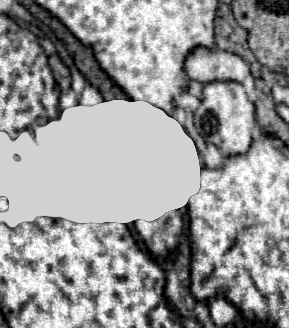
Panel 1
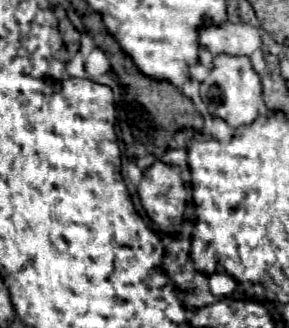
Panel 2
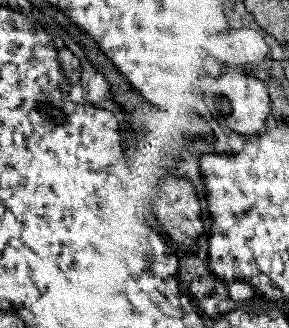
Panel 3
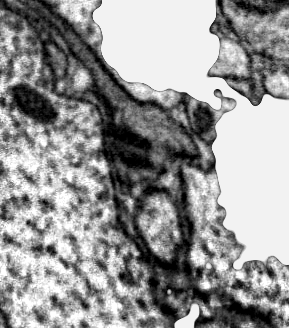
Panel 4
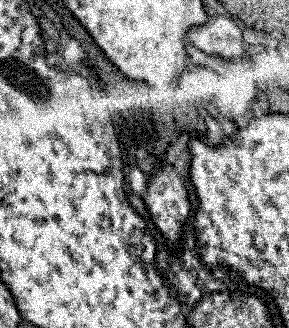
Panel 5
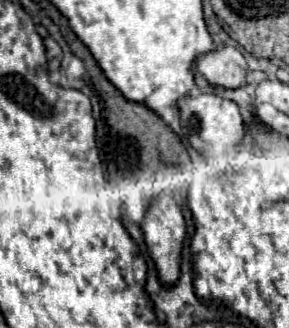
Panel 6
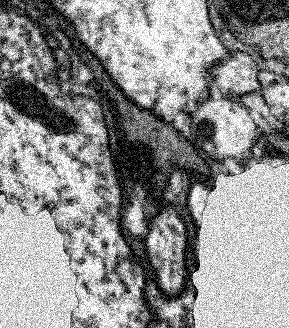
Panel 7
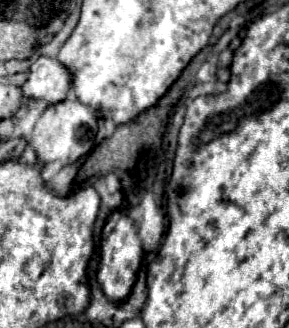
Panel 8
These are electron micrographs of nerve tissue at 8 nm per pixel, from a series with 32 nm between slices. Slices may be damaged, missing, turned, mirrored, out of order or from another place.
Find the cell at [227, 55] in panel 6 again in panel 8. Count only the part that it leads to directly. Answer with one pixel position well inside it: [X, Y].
[47, 82]

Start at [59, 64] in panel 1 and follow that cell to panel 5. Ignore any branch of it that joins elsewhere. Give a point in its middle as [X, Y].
[50, 35]

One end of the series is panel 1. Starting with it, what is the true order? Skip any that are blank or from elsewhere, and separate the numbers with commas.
1, 2, 3, 4, 5, 6, 7, 8

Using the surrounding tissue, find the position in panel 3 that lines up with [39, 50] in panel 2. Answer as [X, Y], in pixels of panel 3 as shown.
[38, 81]

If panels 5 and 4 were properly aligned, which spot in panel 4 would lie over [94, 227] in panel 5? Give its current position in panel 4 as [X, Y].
[89, 256]

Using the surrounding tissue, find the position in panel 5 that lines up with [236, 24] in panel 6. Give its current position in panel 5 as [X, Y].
[232, 0]

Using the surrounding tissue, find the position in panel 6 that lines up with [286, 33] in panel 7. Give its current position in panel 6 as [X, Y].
[279, 34]

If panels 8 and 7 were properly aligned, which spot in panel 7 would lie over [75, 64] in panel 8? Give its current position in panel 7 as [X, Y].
[213, 64]

